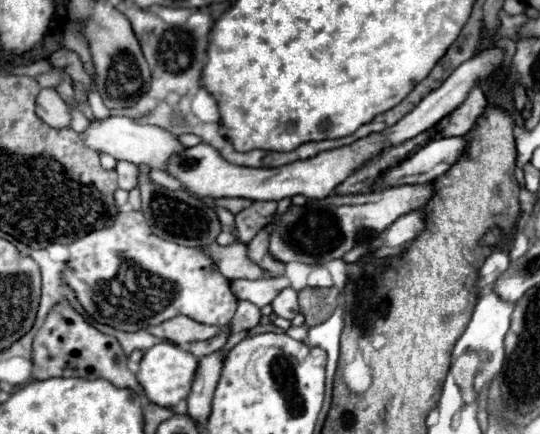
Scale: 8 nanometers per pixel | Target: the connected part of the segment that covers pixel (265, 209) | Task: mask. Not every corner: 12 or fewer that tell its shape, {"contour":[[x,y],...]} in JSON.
{"contour":[[252,202],[236,214],[232,234],[248,244],[276,214],[276,202]]}

